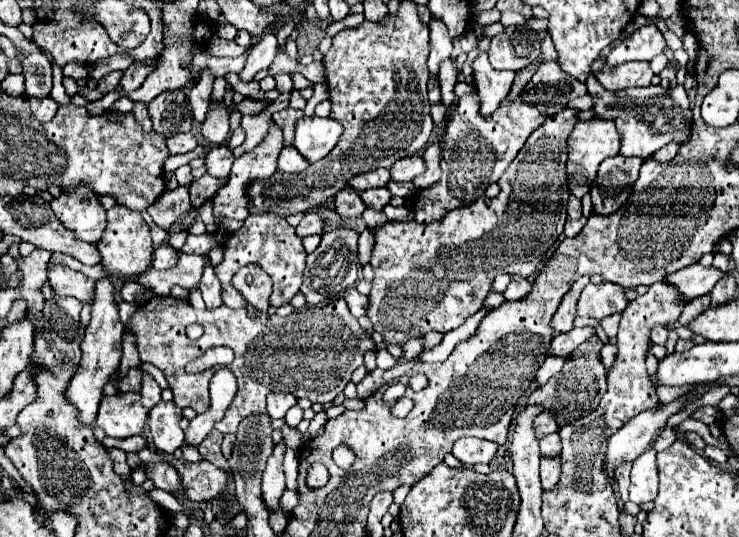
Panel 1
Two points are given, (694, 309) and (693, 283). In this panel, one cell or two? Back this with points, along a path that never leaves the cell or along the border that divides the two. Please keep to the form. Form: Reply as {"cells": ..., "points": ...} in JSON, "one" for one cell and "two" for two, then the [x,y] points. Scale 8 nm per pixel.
{"cells":"two","points":[[686,304],[688,304],[689,301],[693,301],[693,299],[697,299],[697,297],[702,297],[703,295],[710,295]]}

